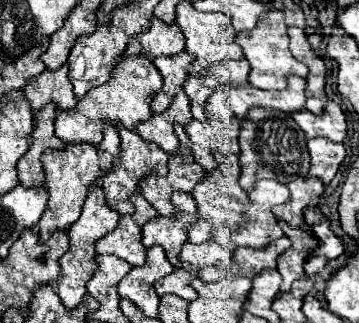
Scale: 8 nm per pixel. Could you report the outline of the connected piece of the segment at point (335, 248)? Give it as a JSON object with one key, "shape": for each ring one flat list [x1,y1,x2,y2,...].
{"shape":[[329,234,325,236,321,242,319,242,319,248,313,250,313,256,325,256,329,260,335,260,343,254,343,242,335,236,335,234]]}

